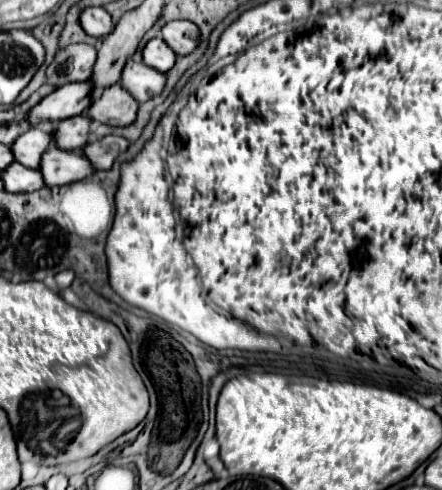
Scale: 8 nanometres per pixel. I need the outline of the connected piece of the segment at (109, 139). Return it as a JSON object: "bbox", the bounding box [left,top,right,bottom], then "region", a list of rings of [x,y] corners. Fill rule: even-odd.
{"bbox":[83,135,129,169],"region":[[[105,135],[99,141],[87,143],[83,147],[85,159],[93,165],[93,169],[111,169],[113,161],[129,147],[129,141],[117,135]]]}

